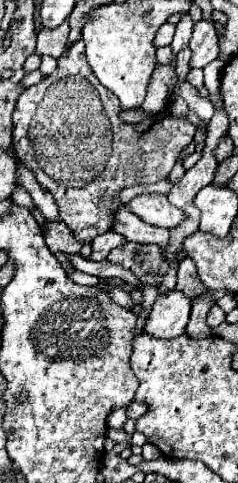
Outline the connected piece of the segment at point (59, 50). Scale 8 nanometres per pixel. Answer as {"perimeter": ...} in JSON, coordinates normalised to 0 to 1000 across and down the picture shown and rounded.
{"perimeter":[[[269,41],[269,50],[227,62],[176,62],[160,70],[151,112],[168,112],[168,116],[202,112],[218,120],[252,120],[277,104],[277,91],[286,91],[286,66],[294,66],[286,41]]]}

